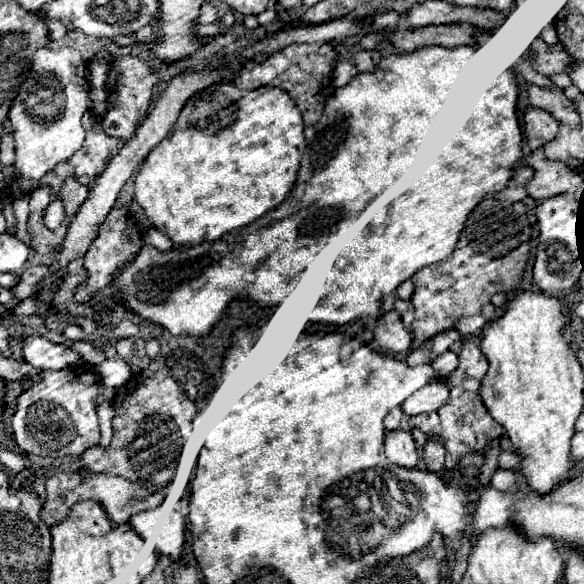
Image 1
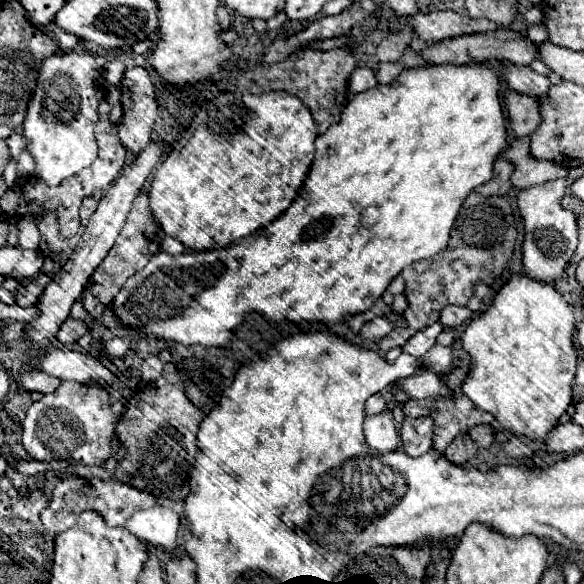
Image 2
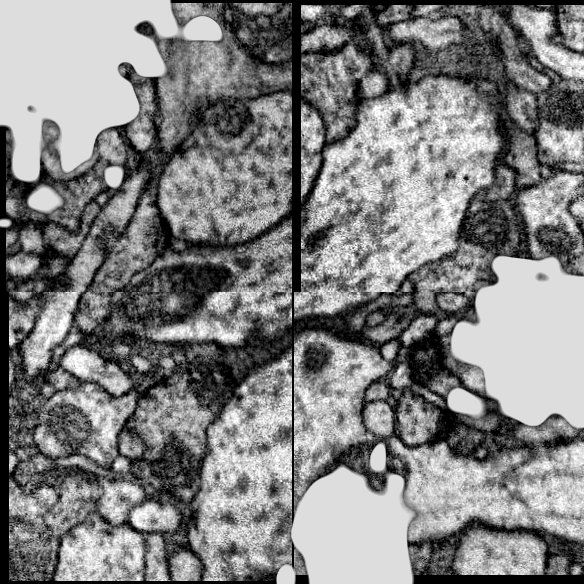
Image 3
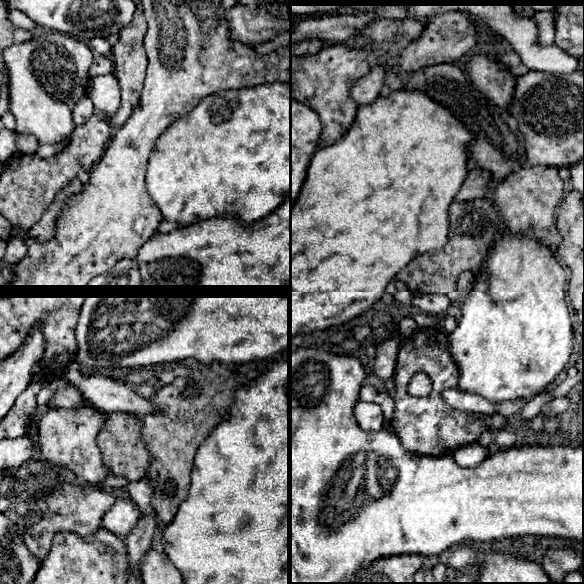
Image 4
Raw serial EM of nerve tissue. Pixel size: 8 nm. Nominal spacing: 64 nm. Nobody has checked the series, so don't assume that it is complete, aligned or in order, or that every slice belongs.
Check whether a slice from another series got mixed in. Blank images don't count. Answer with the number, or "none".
none

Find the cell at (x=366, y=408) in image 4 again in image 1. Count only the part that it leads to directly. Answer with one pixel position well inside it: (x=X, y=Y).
(x=401, y=447)

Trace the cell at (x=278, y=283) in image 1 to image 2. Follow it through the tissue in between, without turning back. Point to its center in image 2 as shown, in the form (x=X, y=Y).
(x=415, y=148)

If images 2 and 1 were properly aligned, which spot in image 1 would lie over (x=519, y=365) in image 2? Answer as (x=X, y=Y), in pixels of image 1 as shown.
(x=527, y=371)

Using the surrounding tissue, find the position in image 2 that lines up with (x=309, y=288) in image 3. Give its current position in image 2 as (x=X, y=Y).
(x=301, y=283)

